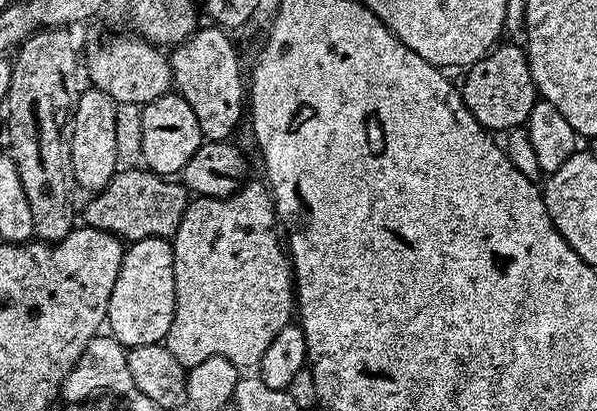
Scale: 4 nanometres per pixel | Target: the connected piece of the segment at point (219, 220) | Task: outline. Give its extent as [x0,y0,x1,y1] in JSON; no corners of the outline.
[163,182,295,370]

